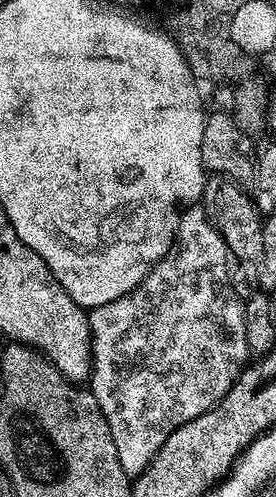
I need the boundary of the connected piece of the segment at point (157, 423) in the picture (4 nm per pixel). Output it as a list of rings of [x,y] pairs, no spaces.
[[[169,254],[161,262],[157,262],[153,266],[152,271],[140,281],[138,288],[134,288],[129,294],[122,296],[118,300],[114,300],[110,304],[102,304],[90,311],[88,314],[88,327],[92,333],[90,389],[98,400],[98,408],[102,412],[106,424],[110,424],[110,436],[114,436],[114,448],[118,448],[118,460],[129,476],[140,474],[148,467],[150,460],[158,452],[158,448],[162,448],[162,444],[166,444],[166,436],[170,436],[170,432],[182,428],[182,424],[194,420],[194,416],[202,416],[218,400],[222,400],[222,396],[226,396],[226,392],[232,387],[234,380],[238,377],[242,369],[242,361],[240,362],[242,334],[226,336],[224,350],[204,350],[204,354],[200,354],[200,356],[204,356],[204,362],[206,362],[204,366],[186,364],[186,362],[172,362],[172,258]]]

